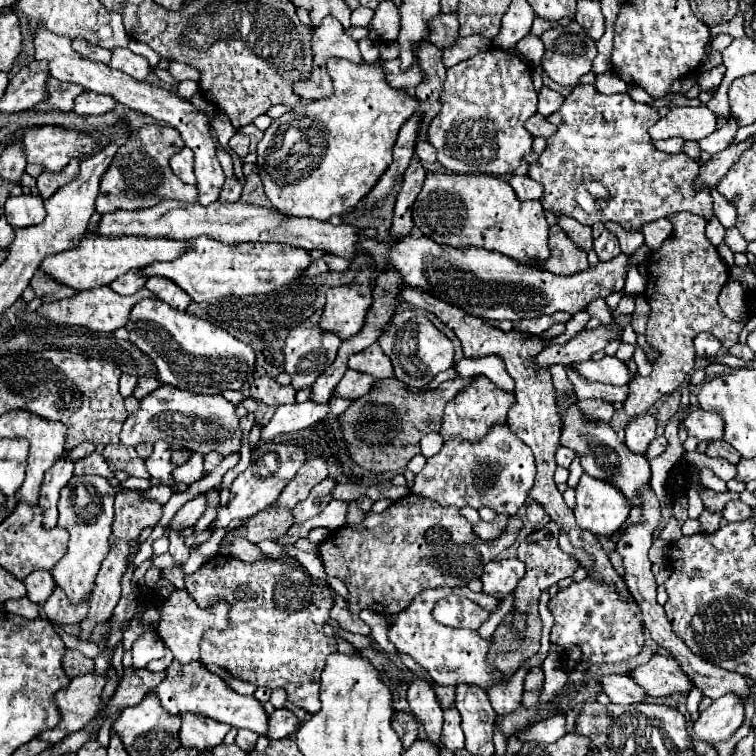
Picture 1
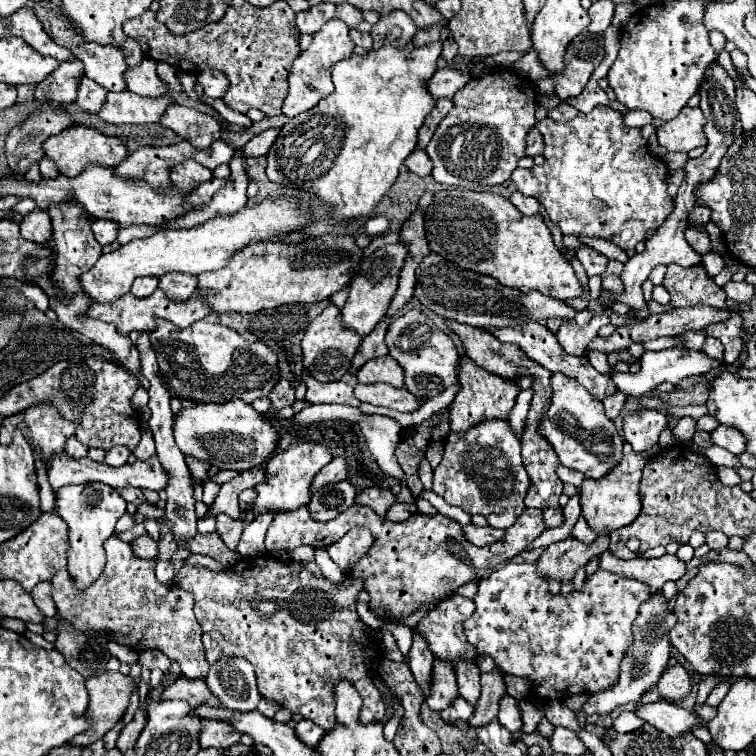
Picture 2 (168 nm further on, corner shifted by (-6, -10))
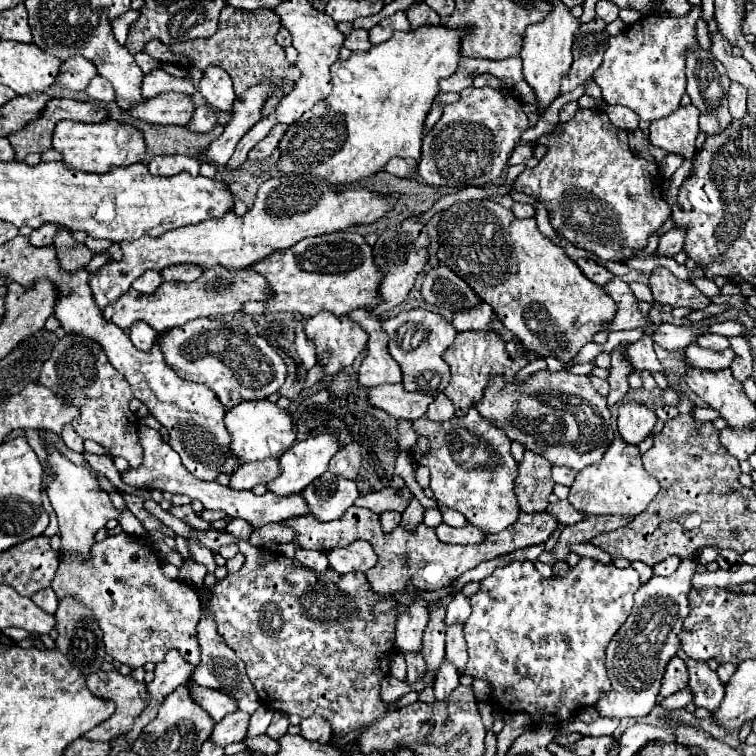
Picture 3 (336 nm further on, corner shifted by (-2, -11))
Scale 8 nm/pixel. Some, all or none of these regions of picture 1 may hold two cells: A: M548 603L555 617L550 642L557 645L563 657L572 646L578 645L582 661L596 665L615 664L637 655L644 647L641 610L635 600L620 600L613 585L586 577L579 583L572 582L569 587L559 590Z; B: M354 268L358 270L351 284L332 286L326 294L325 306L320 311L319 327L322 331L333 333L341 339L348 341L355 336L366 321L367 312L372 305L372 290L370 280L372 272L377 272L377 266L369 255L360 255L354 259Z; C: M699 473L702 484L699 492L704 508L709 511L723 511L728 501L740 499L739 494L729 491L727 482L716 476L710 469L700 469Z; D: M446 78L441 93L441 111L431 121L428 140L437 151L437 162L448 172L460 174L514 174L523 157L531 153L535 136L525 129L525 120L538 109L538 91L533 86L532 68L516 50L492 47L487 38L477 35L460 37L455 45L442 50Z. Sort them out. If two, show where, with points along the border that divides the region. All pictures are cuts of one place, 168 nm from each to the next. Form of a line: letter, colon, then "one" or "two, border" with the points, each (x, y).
A: one
B: one
C: two, border (701, 486), (703, 485), (717, 492), (728, 491)
D: two, border (491, 47), (488, 46), (485, 49), (481, 49), (475, 55), (470, 55), (446, 69)

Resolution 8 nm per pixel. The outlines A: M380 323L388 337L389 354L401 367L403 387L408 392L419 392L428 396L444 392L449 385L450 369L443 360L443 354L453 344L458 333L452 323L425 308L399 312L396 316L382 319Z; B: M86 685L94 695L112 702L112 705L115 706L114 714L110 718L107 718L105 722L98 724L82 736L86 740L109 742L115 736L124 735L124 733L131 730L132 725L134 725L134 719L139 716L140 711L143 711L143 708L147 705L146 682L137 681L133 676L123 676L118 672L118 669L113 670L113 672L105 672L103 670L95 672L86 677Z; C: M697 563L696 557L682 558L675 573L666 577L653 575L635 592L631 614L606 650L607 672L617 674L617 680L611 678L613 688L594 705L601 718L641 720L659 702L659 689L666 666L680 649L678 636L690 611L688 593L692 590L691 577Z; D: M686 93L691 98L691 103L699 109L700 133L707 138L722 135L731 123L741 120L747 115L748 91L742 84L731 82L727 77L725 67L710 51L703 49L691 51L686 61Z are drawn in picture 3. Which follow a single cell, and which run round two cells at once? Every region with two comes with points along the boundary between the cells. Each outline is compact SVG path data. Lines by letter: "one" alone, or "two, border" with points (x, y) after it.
A: one
B: one
C: one
D: two, border (731, 82), (727, 88), (727, 105), (728, 112), (733, 121)

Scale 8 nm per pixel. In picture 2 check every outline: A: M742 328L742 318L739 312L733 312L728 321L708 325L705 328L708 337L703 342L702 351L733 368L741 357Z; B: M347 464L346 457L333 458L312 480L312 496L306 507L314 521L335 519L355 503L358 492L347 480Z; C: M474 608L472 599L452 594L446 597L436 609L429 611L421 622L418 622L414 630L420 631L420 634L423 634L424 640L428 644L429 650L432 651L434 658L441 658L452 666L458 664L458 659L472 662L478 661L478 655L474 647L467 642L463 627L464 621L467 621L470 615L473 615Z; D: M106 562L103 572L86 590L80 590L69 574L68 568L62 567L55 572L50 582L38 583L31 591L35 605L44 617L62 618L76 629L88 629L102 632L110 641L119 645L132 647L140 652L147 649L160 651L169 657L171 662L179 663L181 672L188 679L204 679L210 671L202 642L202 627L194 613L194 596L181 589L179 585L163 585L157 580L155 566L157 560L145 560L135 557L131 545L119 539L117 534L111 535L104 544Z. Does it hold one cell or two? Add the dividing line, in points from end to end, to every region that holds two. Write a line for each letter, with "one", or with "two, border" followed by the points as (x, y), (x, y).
A: two, border (708, 336), (714, 336), (723, 346), (724, 361)
B: two, border (346, 480), (327, 482), (320, 486), (313, 494)
C: one
D: two, border (50, 582), (51, 598), (57, 617)

